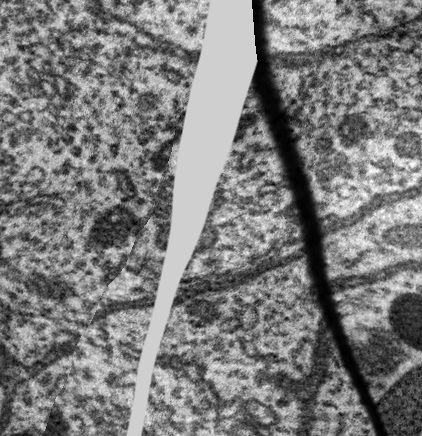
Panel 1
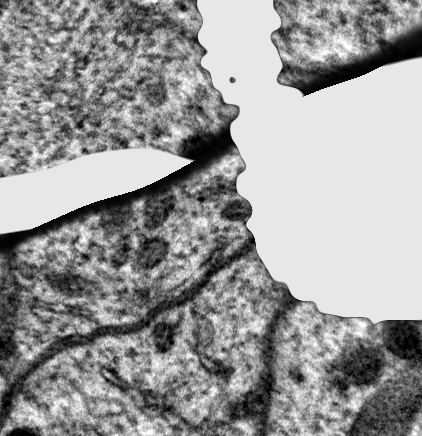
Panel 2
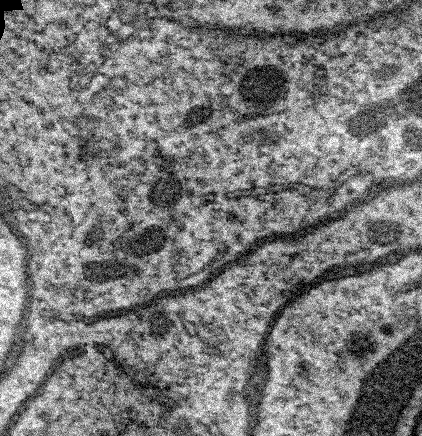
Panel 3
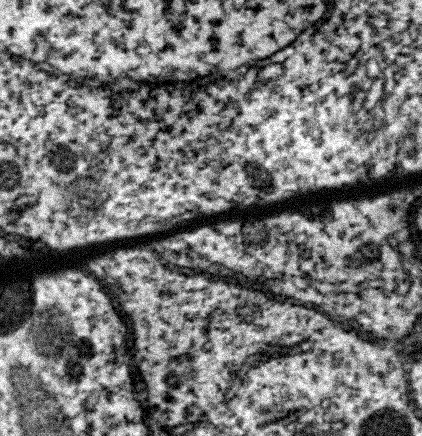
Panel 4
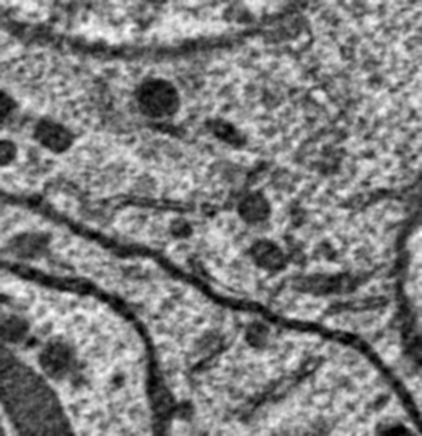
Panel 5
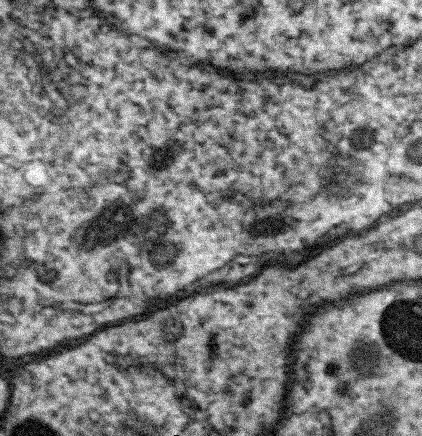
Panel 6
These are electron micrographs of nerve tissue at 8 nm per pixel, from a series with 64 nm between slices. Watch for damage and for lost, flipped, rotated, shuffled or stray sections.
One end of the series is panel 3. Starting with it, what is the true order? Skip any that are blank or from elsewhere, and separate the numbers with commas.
3, 5, 2, 1, 4, 6

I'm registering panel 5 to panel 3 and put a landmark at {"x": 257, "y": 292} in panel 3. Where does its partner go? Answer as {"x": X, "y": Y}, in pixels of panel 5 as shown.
{"x": 160, "y": 305}

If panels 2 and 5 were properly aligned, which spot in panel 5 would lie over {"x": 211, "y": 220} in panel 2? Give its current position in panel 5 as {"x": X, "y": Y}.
{"x": 201, "y": 236}

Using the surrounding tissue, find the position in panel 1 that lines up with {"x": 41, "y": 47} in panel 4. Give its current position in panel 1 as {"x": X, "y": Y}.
{"x": 378, "y": 22}

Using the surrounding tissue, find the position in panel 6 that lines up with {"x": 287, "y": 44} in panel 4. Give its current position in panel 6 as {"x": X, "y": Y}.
{"x": 136, "y": 31}

